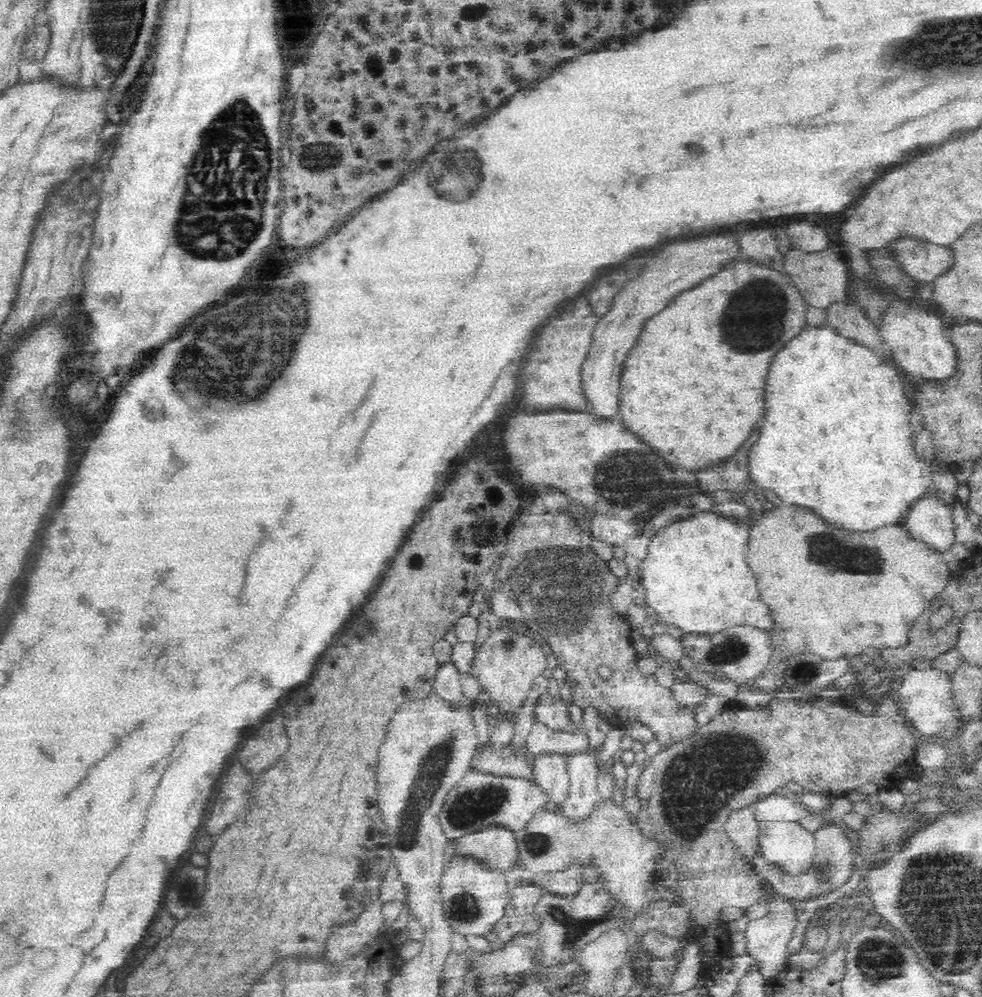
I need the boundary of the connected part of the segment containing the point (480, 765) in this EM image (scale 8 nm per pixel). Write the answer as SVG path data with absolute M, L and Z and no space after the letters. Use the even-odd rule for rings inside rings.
M489 742L478 744L471 760L471 767L476 770L486 771L507 777L520 777L534 780L534 771L528 764L530 759L526 744L522 744L518 750L512 748L509 743L504 748L494 748Z

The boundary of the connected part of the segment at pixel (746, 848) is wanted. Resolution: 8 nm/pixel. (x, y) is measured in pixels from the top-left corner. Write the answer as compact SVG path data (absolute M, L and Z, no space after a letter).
M753 805L732 810L724 829L742 858L752 861L760 854L759 827L753 815Z

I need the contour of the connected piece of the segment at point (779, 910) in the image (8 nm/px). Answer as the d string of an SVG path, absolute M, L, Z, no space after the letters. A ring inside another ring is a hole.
M778 894L767 903L770 907L770 916L758 920L749 919L745 929L746 952L745 956L756 960L758 971L765 979L771 979L774 975L787 969L786 945L792 938L792 933L798 925L796 909L791 902L784 900Z

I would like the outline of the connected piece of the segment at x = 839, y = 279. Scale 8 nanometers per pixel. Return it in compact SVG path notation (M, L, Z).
M792 248L783 254L785 273L791 277L808 305L826 308L833 302L840 302L846 298L848 290L848 267L839 250L826 248L816 252L806 252Z

